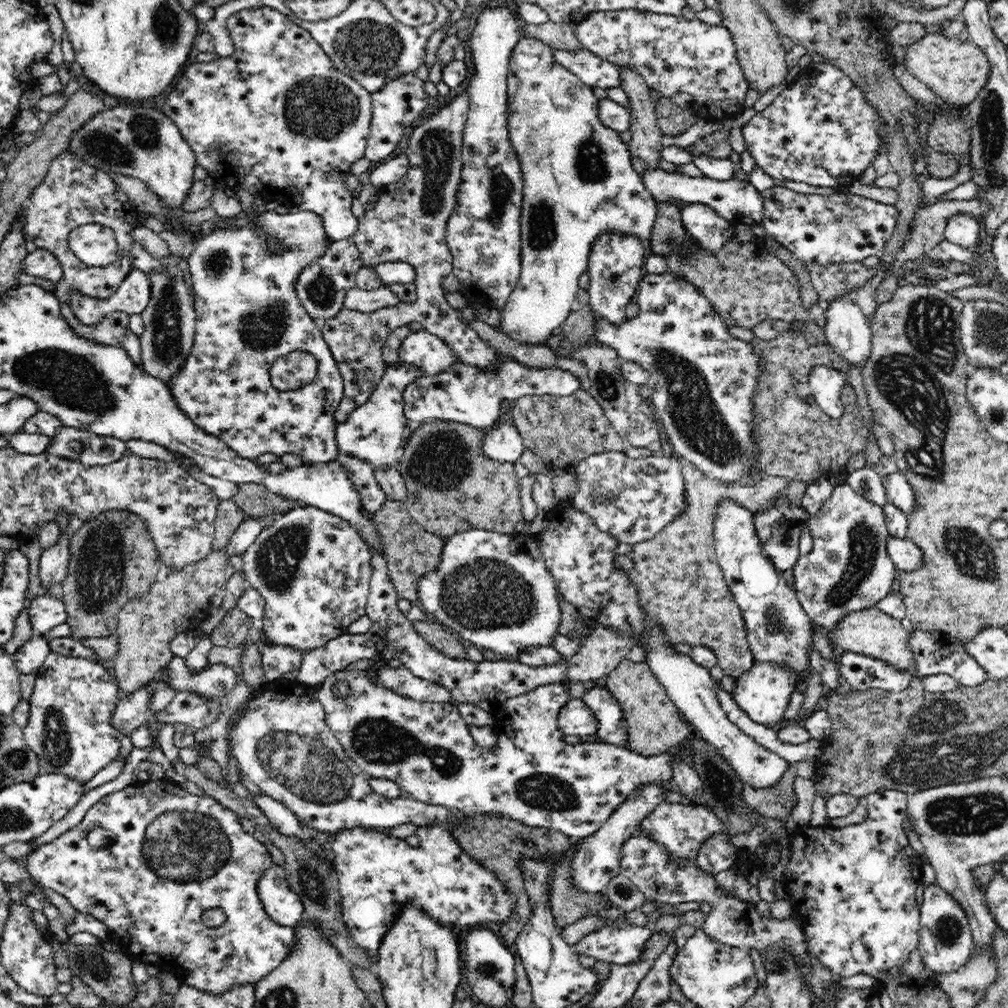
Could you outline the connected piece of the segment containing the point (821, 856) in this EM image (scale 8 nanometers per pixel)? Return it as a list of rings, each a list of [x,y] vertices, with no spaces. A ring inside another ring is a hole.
[[[882,788],[866,796],[868,817],[862,823],[844,828],[829,824],[822,827],[806,824],[788,831],[791,859],[787,862],[781,881],[789,895],[793,914],[799,916],[803,930],[810,938],[810,950],[838,979],[857,974],[880,977],[894,966],[904,964],[912,951],[919,948],[921,906],[915,894],[922,878],[922,862],[910,847],[907,832],[902,828],[902,822],[907,817],[909,797],[900,790]]]

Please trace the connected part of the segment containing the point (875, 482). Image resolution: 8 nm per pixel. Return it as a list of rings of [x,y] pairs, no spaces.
[[[865,466],[847,475],[846,483],[850,485],[858,496],[870,502],[887,503],[887,494],[883,485],[883,477],[877,469]]]

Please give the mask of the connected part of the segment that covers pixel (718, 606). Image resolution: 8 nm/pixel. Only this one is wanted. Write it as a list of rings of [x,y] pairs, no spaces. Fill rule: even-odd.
[[[676,457],[681,466],[681,473],[685,485],[685,512],[680,517],[666,525],[657,535],[649,541],[637,542],[632,550],[632,561],[634,566],[628,570],[630,580],[638,586],[638,597],[642,611],[662,627],[666,632],[666,638],[673,645],[679,642],[687,642],[691,647],[708,646],[717,656],[717,663],[723,670],[724,675],[732,676],[734,679],[743,675],[755,663],[753,651],[750,650],[749,642],[746,638],[746,622],[742,617],[742,610],[734,602],[734,596],[728,587],[723,576],[723,570],[717,562],[717,555],[714,544],[714,514],[718,504],[724,498],[732,498],[734,502],[740,502],[751,513],[768,510],[778,494],[784,491],[789,484],[789,480],[783,476],[766,476],[760,479],[756,485],[724,485],[720,481],[710,480],[706,474],[702,473],[698,467],[690,464],[690,461],[682,457]]]

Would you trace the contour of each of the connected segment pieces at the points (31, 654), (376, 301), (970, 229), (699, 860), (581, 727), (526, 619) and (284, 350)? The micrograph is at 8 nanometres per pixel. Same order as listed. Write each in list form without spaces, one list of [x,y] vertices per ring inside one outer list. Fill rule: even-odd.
[[[34,633],[30,640],[27,640],[12,655],[16,667],[20,674],[36,674],[40,666],[42,666],[46,656],[50,654],[50,643],[44,635]]]
[[[356,286],[350,288],[344,298],[344,309],[358,312],[374,312],[398,304],[401,304],[400,298],[389,287],[384,286],[373,290],[363,290]]]
[[[968,214],[955,215],[946,225],[944,238],[948,242],[971,249],[981,246],[982,224]]]
[[[720,832],[702,842],[695,860],[701,870],[708,874],[718,874],[738,865],[736,854],[739,848],[731,843],[730,838],[725,832]]]
[[[570,699],[560,709],[558,726],[566,735],[590,736],[597,733],[598,721],[582,699]]]
[[[472,529],[453,534],[452,537],[444,540],[444,548],[438,569],[432,569],[432,572],[428,572],[426,576],[422,576],[420,582],[418,582],[419,605],[424,612],[432,616],[433,621],[449,629],[467,645],[472,644],[481,646],[482,649],[494,650],[494,652],[509,656],[511,660],[515,660],[516,657],[520,657],[520,654],[529,652],[534,647],[553,646],[554,637],[559,634],[560,606],[558,606],[558,598],[556,596],[560,596],[560,591],[556,590],[558,584],[554,583],[554,576],[550,575],[548,568],[545,566],[545,561],[540,550],[539,539],[528,535],[526,532],[502,534],[489,530]]]
[[[275,211],[266,212],[262,216],[258,216],[255,222],[260,223],[261,230],[264,233],[254,233],[254,229],[246,226],[227,226],[222,229],[214,229],[210,234],[203,236],[197,241],[196,246],[189,255],[188,270],[190,271],[190,280],[192,280],[191,290],[193,290],[193,307],[197,320],[195,321],[195,335],[191,347],[190,356],[182,364],[178,373],[174,374],[173,380],[169,382],[170,392],[173,394],[174,400],[177,402],[178,408],[186,413],[188,418],[199,429],[204,429],[204,432],[218,437],[223,443],[226,443],[236,454],[242,458],[253,459],[260,456],[260,454],[276,454],[277,456],[284,456],[285,454],[294,454],[299,460],[302,460],[302,465],[320,465],[329,464],[334,459],[338,458],[339,450],[337,447],[337,439],[335,438],[335,430],[337,422],[334,420],[334,411],[340,404],[343,397],[343,376],[341,370],[337,365],[336,359],[333,357],[328,343],[323,337],[322,331],[318,329],[314,319],[307,314],[307,310],[302,306],[296,289],[294,289],[294,282],[298,278],[298,274],[302,272],[302,268],[306,268],[310,262],[314,262],[316,258],[322,258],[322,254],[326,252],[330,242],[327,240],[325,230],[320,216],[313,211],[292,211],[289,214],[277,214]],[[264,238],[281,239],[285,243],[284,253],[270,253],[266,250],[266,245],[263,244]],[[296,351],[305,351],[312,354],[318,359],[318,370],[316,378],[308,384],[308,386],[299,387],[298,390],[281,391],[278,390],[271,383],[271,376],[269,370],[272,364],[278,357],[286,354],[294,353]]]

